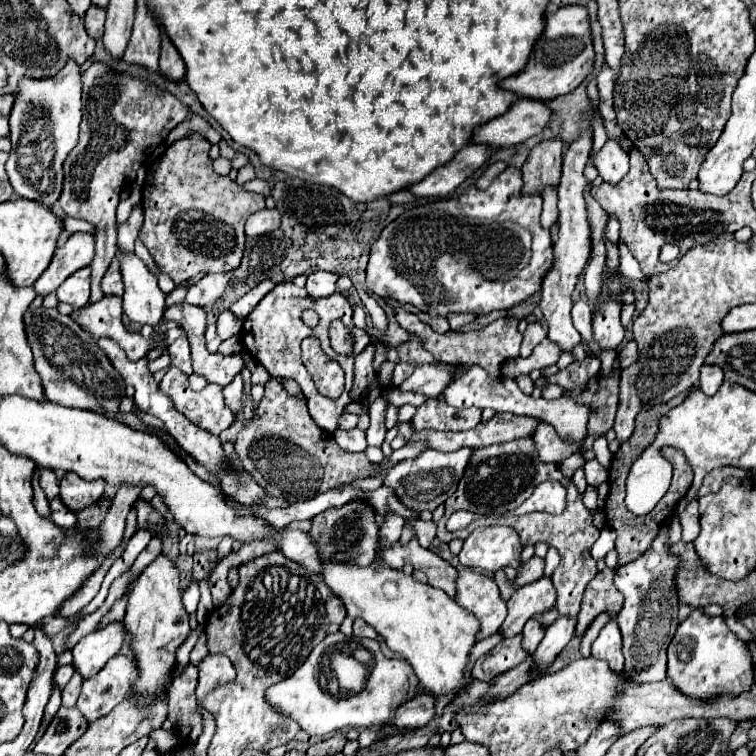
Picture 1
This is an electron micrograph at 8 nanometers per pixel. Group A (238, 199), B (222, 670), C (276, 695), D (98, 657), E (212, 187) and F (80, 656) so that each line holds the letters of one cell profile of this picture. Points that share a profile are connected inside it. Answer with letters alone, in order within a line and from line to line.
A E
B
C
D F

